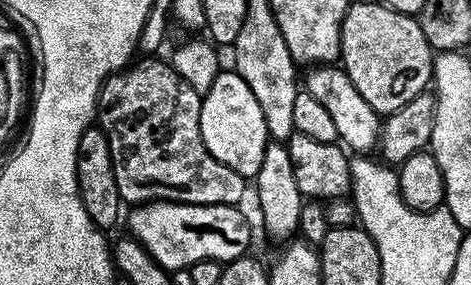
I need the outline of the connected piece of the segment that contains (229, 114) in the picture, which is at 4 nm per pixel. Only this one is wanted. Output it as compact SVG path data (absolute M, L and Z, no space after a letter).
M223 71L201 99L203 143L219 163L231 167L246 179L253 179L263 164L264 151L271 142L263 112L244 79L236 71Z

